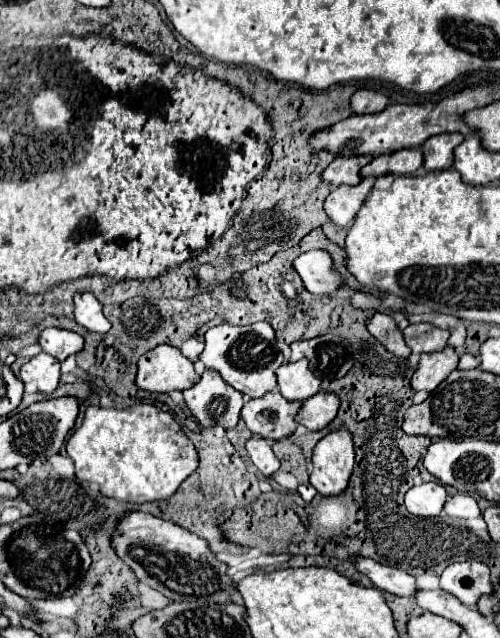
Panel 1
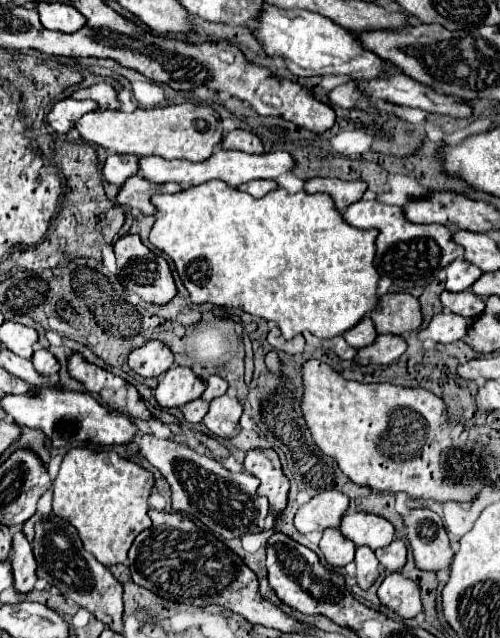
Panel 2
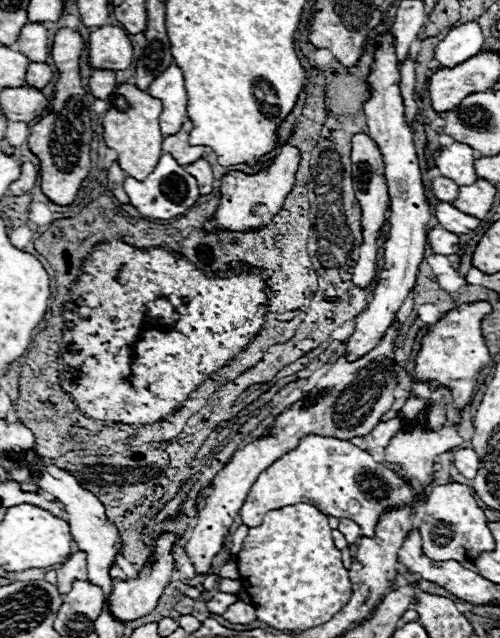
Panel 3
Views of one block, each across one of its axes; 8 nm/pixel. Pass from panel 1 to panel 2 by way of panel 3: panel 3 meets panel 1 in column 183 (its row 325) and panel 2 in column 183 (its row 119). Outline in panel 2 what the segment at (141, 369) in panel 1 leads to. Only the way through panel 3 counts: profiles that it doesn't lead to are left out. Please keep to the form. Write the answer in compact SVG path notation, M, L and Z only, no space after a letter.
M188 366L170 368L156 386L156 400L164 408L180 408L202 396L206 384Z

